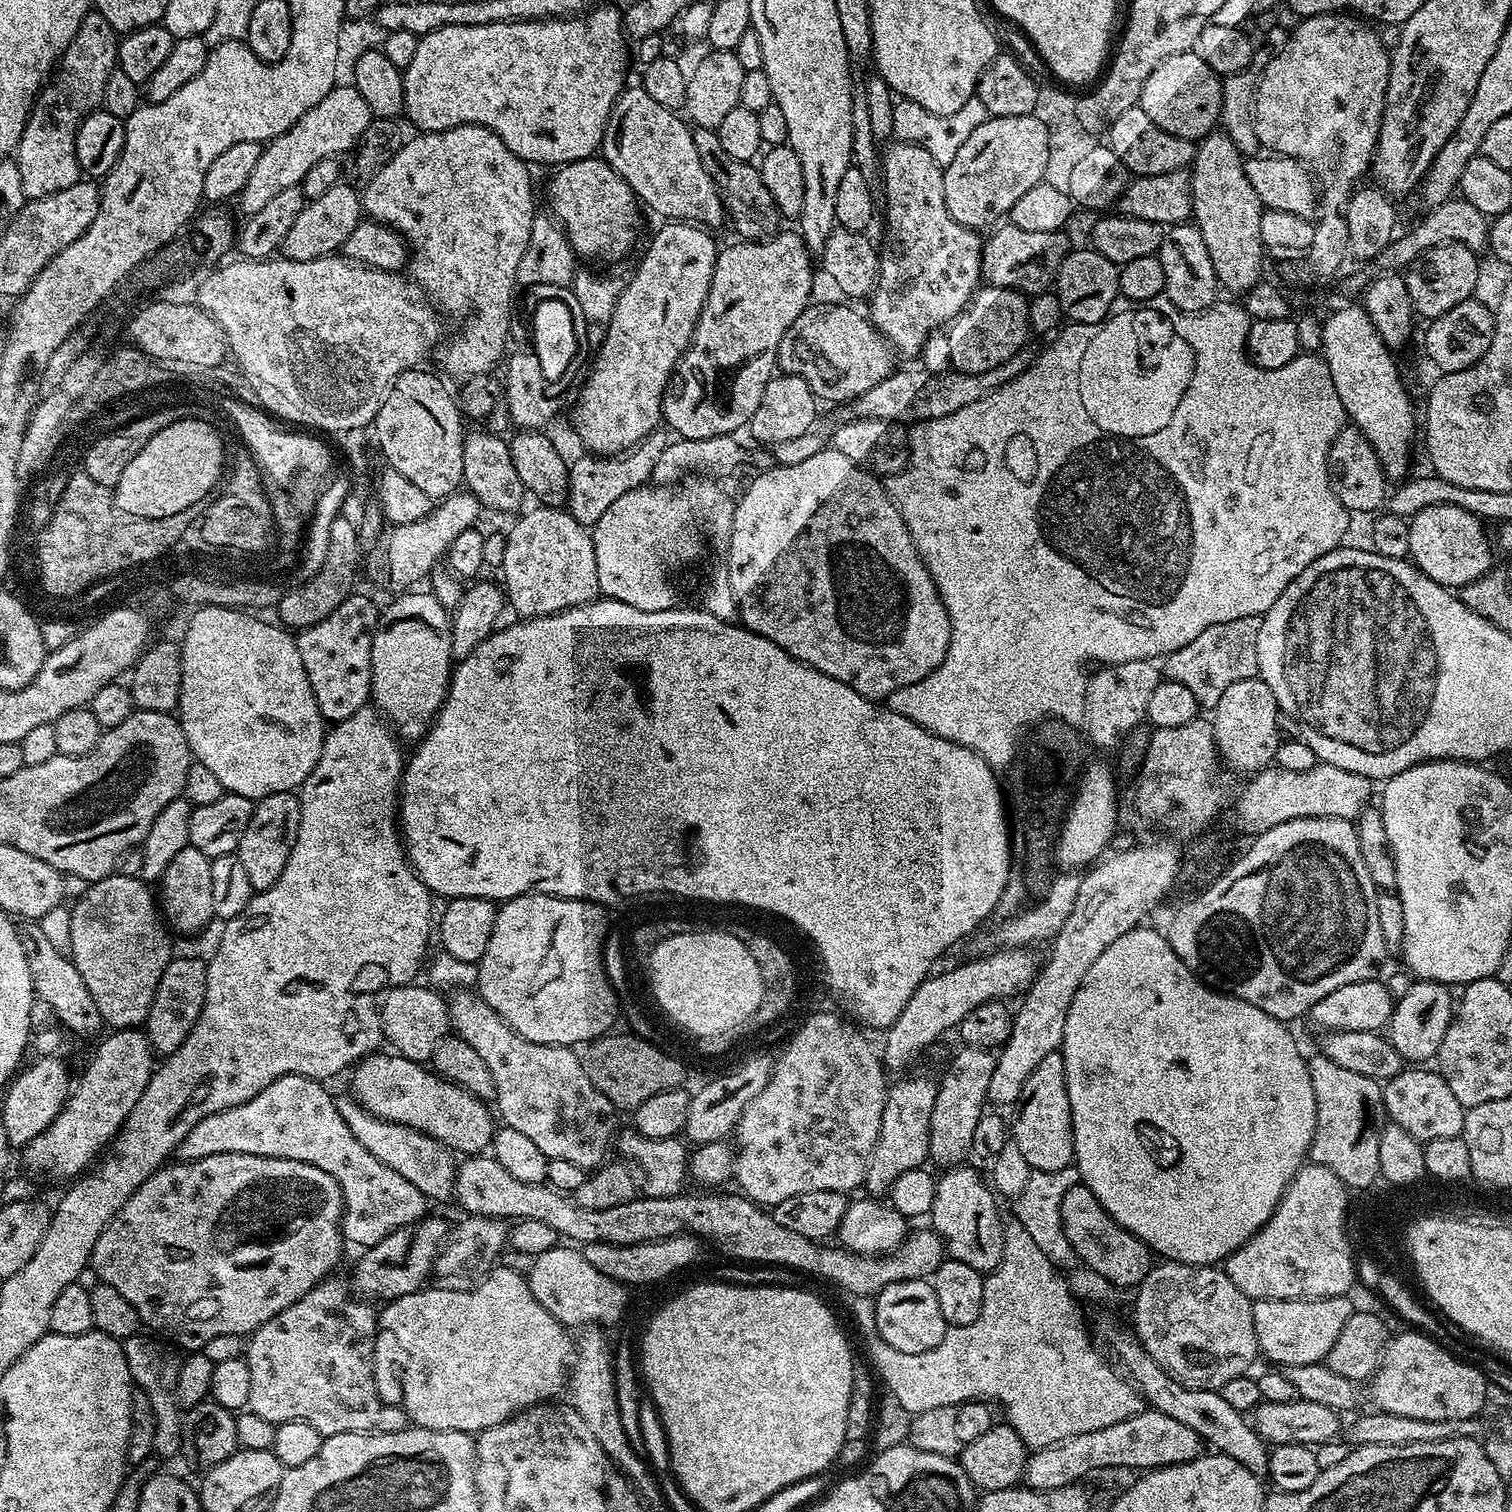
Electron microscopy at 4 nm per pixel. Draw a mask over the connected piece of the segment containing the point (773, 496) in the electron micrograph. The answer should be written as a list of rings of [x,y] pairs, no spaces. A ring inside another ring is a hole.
[[[826,446],[818,454],[814,454],[814,458],[794,462],[794,466],[771,467],[758,473],[749,482],[748,489],[741,494],[740,501],[736,504],[736,509],[735,504],[731,509],[732,533],[728,536],[726,575],[730,590],[736,599],[739,623],[754,634],[782,646],[782,650],[786,650],[786,654],[790,654],[794,659],[830,678],[838,678],[838,682],[858,690],[858,694],[873,702],[887,701],[888,696],[898,689],[926,678],[946,658],[952,627],[948,621],[948,611],[940,601],[934,578],[916,549],[910,530],[902,514],[892,503],[892,497],[888,495],[885,485],[865,468],[858,467],[853,460],[846,458],[846,454],[831,446]]]

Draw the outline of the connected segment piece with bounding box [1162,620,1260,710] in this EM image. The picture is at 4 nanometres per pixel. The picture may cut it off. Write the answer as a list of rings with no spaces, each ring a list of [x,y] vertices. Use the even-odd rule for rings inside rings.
[[[1242,620],[1210,626],[1196,639],[1195,644],[1188,645],[1186,649],[1186,655],[1200,663],[1196,668],[1196,673],[1192,676],[1191,662],[1184,660],[1185,653],[1183,651],[1178,651],[1168,653],[1162,664],[1163,675],[1174,682],[1182,682],[1186,685],[1192,684],[1192,693],[1196,701],[1200,703],[1201,709],[1212,710],[1219,702],[1219,696],[1231,683],[1240,682],[1242,679],[1259,677],[1259,629],[1259,623]]]

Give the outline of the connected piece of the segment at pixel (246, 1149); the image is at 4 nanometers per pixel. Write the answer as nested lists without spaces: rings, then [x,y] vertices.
[[[283,1076],[262,1094],[254,1094],[250,1102],[242,1102],[242,1106],[234,1106],[230,1110],[222,1110],[218,1114],[210,1114],[210,1118],[202,1118],[190,1134],[180,1143],[178,1156],[181,1161],[187,1162],[206,1158],[210,1154],[254,1154],[255,1156],[265,1156],[266,1158],[290,1158],[298,1162],[306,1162],[310,1166],[318,1166],[318,1170],[326,1170],[338,1182],[338,1186],[344,1195],[344,1219],[342,1221],[342,1231],[344,1239],[349,1245],[360,1244],[359,1246],[371,1246],[382,1242],[386,1234],[398,1230],[407,1224],[415,1224],[416,1221],[424,1219],[429,1211],[430,1201],[427,1196],[418,1190],[411,1182],[406,1182],[398,1170],[390,1170],[354,1134],[350,1131],[350,1126],[338,1114],[333,1093],[328,1093],[323,1083],[318,1080],[311,1080],[305,1076]]]

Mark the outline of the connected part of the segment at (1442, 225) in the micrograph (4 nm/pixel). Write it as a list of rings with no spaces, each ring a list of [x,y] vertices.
[[[1453,198],[1442,202],[1442,206],[1429,208],[1423,213],[1425,216],[1416,224],[1413,232],[1397,235],[1392,241],[1392,245],[1382,254],[1378,254],[1374,261],[1375,267],[1380,268],[1381,273],[1393,270],[1407,269],[1409,264],[1415,262],[1417,255],[1425,252],[1427,248],[1442,246],[1443,244],[1461,244],[1472,252],[1480,254],[1488,248],[1488,229],[1490,227],[1489,217],[1482,214],[1482,210],[1477,210],[1475,206],[1470,206],[1463,198]]]

